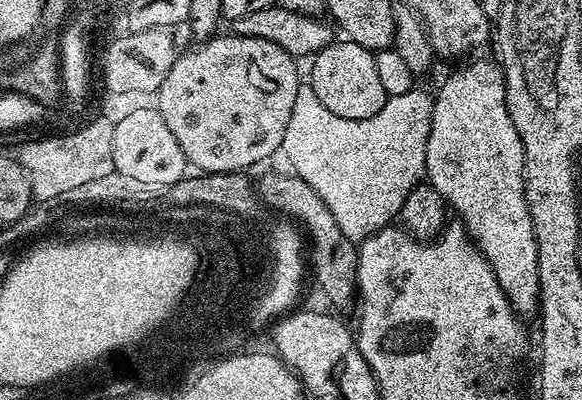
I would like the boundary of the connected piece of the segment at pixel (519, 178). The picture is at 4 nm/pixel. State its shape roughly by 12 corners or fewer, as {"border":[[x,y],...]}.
{"border":[[493,58],[433,96],[425,178],[519,316],[538,306],[524,145]]}

